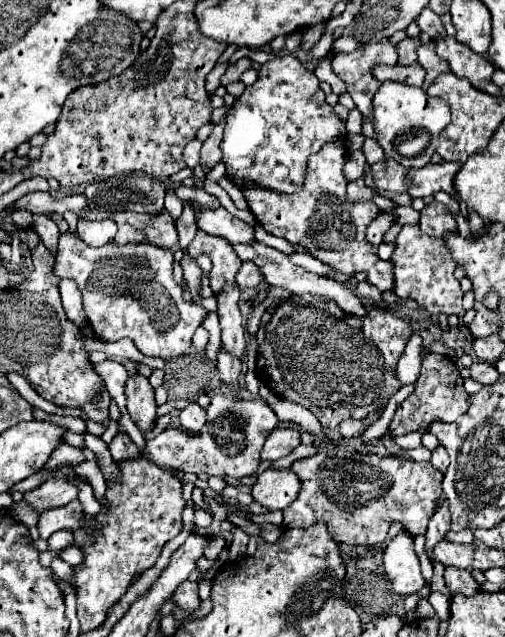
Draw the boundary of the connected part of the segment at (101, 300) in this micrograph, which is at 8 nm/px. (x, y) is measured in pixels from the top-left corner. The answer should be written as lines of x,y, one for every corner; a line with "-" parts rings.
72,233
60,235
58,249
56,275
76,281
88,325
98,339
118,341
130,337
140,353
162,359
174,359
190,351
192,337
204,323
208,311
202,305
182,299
182,289
174,281
172,251
144,243
90,247

